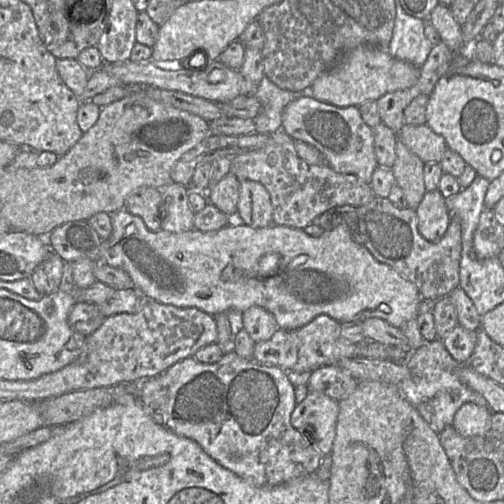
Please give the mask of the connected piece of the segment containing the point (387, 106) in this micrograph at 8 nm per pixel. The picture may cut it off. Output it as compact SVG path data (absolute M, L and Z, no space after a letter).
M405 89L387 93L376 101L382 123L395 134L398 134L405 124L404 110L412 99L412 89Z

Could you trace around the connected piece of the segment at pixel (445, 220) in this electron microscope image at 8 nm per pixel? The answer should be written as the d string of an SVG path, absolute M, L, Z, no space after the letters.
M438 190L427 191L415 211L419 233L430 242L438 242L451 221L446 199Z

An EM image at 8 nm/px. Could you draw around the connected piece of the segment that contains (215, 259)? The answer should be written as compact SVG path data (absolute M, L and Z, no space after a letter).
M124 209L109 215L112 233L101 243L99 260L124 270L131 277L137 292L146 299L178 308L197 308L212 316L230 309L244 312L252 306L260 306L273 314L279 328L284 330L298 329L321 314L340 323L380 318L400 328L420 313L423 298L417 286L389 265L377 261L358 242L358 235L354 236L345 221L313 237L303 229L274 223L263 228L252 228L234 222L212 232L201 232L198 229L182 233L162 229L152 232L140 217Z

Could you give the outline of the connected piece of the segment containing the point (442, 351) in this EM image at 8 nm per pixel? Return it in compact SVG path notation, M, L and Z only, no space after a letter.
M437 338L431 342L425 342L418 349L410 350L410 355L404 362L410 371L410 376L404 379L398 388L412 405L417 406L422 402L428 402L431 405L437 434L452 425L455 413L464 403L472 402L481 406L488 406L481 394L461 381L459 368L462 364L452 358L442 339Z

